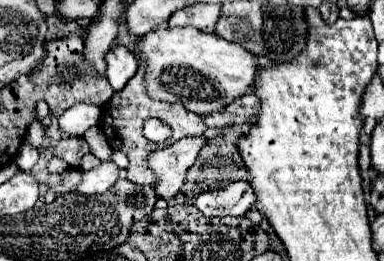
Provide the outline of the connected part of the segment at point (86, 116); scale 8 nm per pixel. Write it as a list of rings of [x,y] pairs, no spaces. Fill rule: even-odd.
[[[78,103],[58,117],[58,127],[68,137],[82,137],[86,133],[86,129],[98,125],[100,119],[102,119],[100,107]]]

